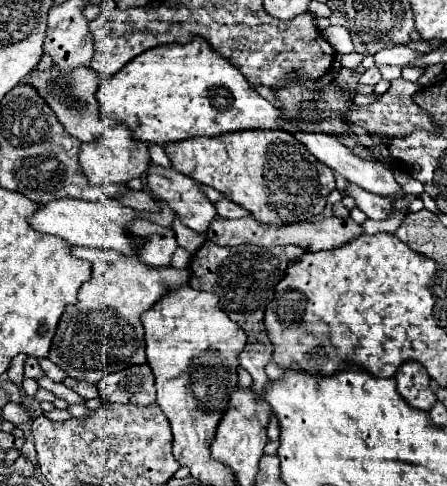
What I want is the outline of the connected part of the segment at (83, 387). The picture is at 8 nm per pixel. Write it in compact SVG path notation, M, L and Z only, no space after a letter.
M66 377L62 383L64 383L68 389L76 391L76 393L78 393L78 395L80 395L84 401L98 397L98 387L96 387L96 385L90 385L90 383L86 383L86 381L78 381L78 379Z

